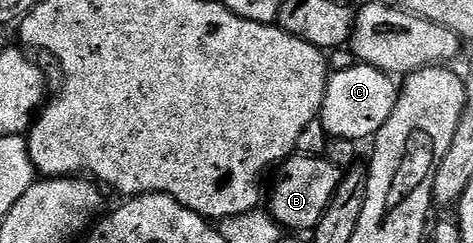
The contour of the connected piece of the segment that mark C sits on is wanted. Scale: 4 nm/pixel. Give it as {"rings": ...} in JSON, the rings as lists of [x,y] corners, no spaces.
{"rings":[[[359,63],[344,72],[334,72],[328,78],[319,119],[332,139],[370,140],[382,129],[385,121],[389,121],[398,99],[399,87],[392,76],[367,63]]]}

